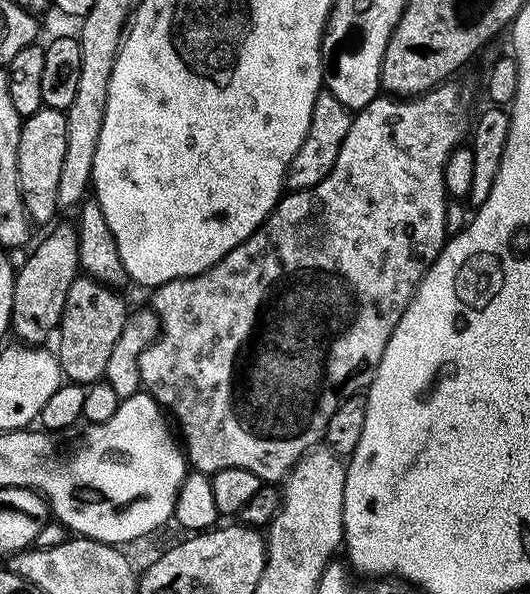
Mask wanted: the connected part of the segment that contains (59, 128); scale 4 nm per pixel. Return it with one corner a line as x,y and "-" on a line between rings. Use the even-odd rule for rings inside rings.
43,106
38,113
27,116
20,128
20,140
18,141
18,177
24,207
33,224
48,222
51,224
52,214
57,214
56,190
58,189
58,176
62,174
64,157
66,157
65,112

